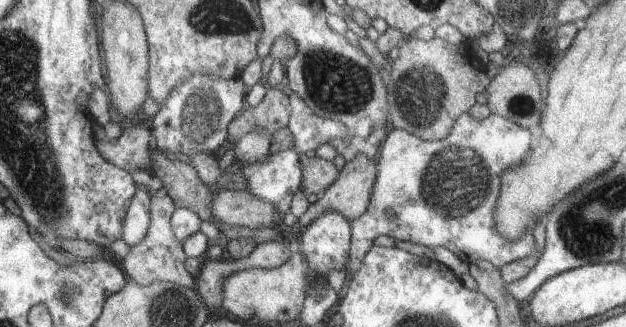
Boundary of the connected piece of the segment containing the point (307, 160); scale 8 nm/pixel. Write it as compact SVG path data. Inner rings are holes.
M302 155L304 165L304 193L318 194L326 190L338 178L339 172L333 161L327 161L321 157L308 157Z

